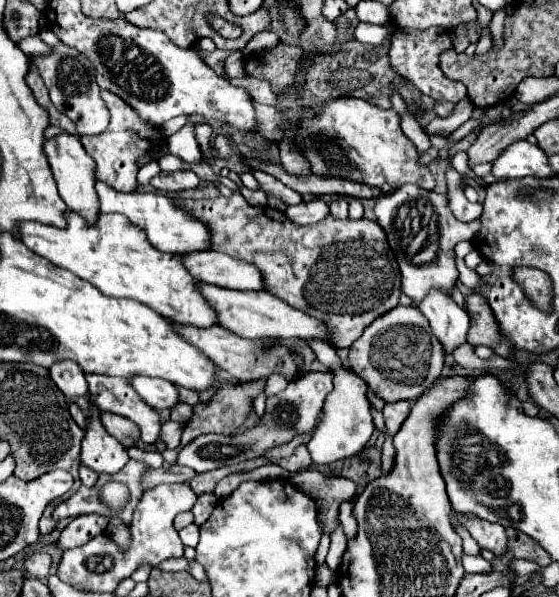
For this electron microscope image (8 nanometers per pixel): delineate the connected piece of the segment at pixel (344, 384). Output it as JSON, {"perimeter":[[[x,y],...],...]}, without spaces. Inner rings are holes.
{"perimeter":[[[309,340],[307,344],[311,346],[311,350],[319,358],[319,362],[325,364],[325,368],[329,368],[335,374],[335,378],[333,378],[335,388],[327,396],[321,422],[317,424],[317,430],[311,438],[311,442],[307,444],[313,463],[329,465],[335,461],[359,454],[359,451],[362,451],[367,446],[367,442],[371,440],[371,434],[375,428],[373,428],[373,420],[371,420],[371,412],[369,412],[369,400],[365,396],[363,378],[357,378],[353,372],[343,368],[337,354],[335,354],[335,348],[329,346],[327,342]]]}

